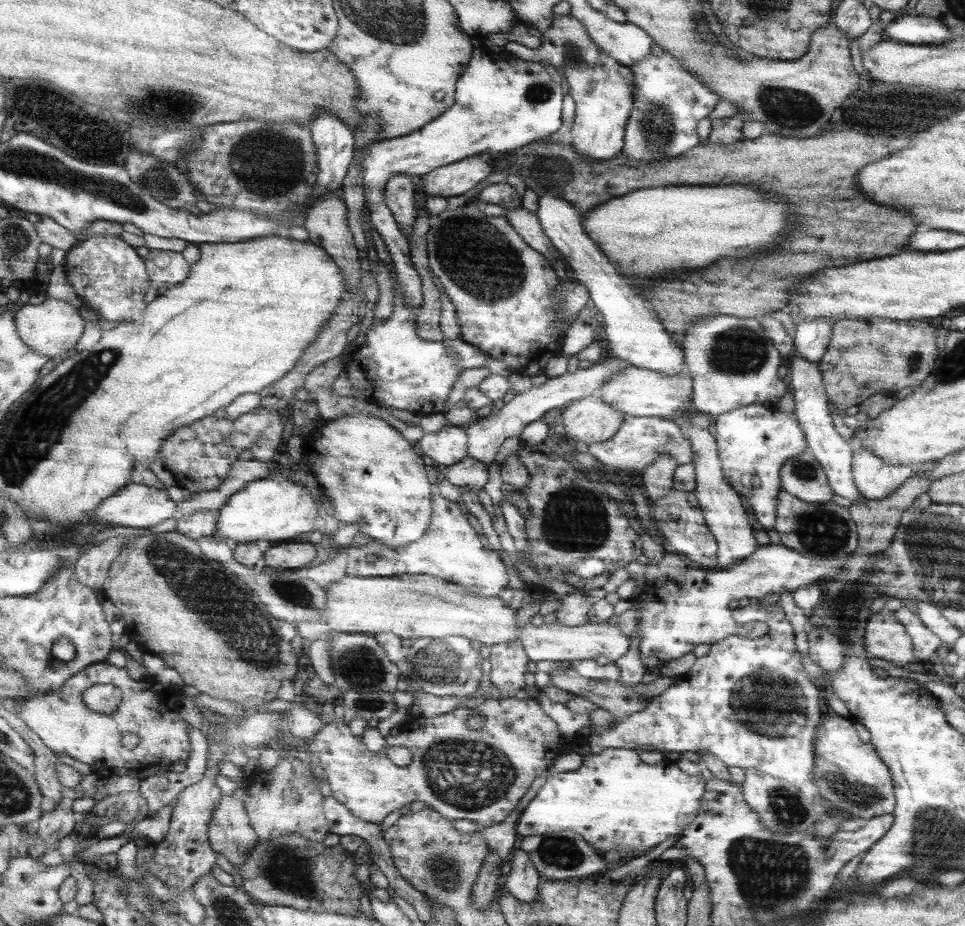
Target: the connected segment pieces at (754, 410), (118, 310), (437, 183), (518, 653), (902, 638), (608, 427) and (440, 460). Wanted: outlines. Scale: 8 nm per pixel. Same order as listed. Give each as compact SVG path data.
M751 404L724 412L713 422L715 446L722 474L731 488L740 494L756 522L765 529L775 524L775 504L779 492L779 474L785 460L803 452L805 437L793 413L778 412Z
M119 235L81 239L75 247L67 250L63 268L68 284L82 302L94 312L101 313L107 321L121 324L135 322L148 306L145 296L151 287L152 279L145 259Z
M471 156L423 175L423 192L431 196L461 196L493 170L489 157Z
M505 642L490 646L488 656L490 672L488 674L492 687L502 697L513 697L523 688L523 674L527 667L527 656L519 642Z
M877 612L867 619L861 644L869 657L881 658L894 666L907 667L907 664L915 662L913 647L911 647L909 637L905 634L905 627L893 617L891 612Z
M591 395L572 401L561 413L561 424L566 436L586 445L609 440L621 421L621 412L602 404Z
M445 425L436 433L424 434L423 438L415 446L421 455L425 455L434 461L434 464L444 465L449 468L461 463L468 458L467 428L455 425Z

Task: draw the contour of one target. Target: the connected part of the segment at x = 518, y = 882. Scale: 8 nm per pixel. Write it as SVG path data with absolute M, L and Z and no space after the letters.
M518 848L511 853L509 863L511 870L505 880L502 880L501 888L511 896L515 896L517 900L532 904L533 900L537 900L537 888L540 884L533 864Z

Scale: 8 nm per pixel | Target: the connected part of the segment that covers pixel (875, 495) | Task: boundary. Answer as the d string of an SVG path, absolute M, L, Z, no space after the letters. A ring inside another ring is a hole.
M865 448L851 451L851 477L857 491L867 500L881 500L899 488L912 474L907 464L887 465Z

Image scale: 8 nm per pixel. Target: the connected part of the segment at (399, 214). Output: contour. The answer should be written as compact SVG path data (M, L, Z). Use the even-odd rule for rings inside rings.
M399 174L399 176L393 176L387 183L385 192L387 206L391 208L395 220L409 241L413 235L419 210L415 206L415 196L417 196L415 181L410 176Z

